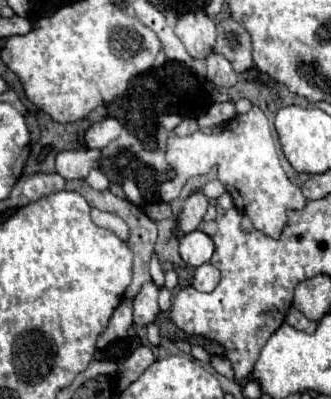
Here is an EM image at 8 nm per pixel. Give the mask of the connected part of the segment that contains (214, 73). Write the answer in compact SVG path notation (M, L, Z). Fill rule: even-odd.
M209 54L207 56L207 80L219 88L231 88L237 82L237 74L233 72L229 60L225 60L221 54Z

